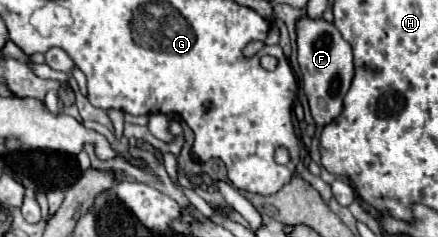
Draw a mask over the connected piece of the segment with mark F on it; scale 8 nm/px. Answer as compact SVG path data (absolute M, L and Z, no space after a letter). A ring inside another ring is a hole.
M300 18L296 28L298 28L298 62L302 70L304 94L308 98L314 122L318 126L326 126L332 120L336 120L342 112L342 100L354 76L352 50L350 44L338 32L338 28L334 24L328 24L326 20Z

